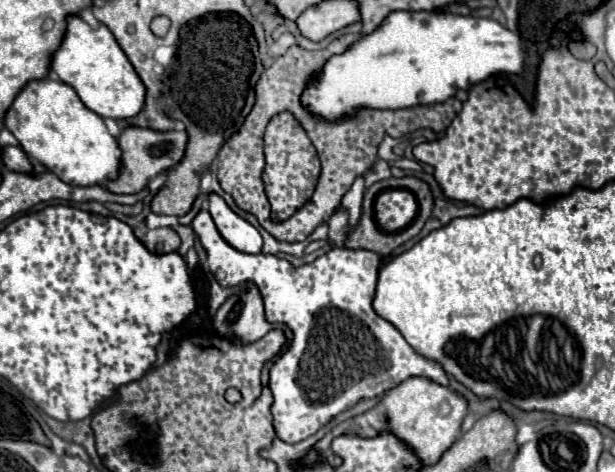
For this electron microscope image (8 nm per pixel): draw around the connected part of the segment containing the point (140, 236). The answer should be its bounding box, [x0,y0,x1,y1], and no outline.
[135,226,181,254]

